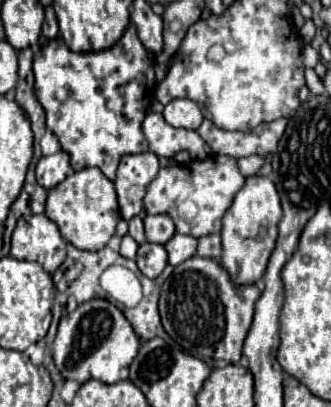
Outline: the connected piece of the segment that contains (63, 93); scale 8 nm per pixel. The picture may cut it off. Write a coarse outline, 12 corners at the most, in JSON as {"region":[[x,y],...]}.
{"region":[[106,51],[34,55],[34,93],[72,171],[114,181],[146,153],[154,55]]}

